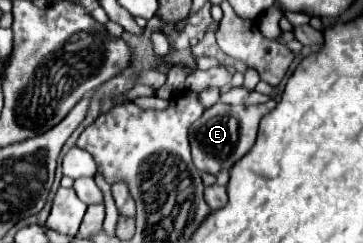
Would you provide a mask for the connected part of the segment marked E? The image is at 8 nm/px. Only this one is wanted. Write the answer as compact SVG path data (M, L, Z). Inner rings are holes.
M271 99L257 107L227 107L223 103L215 103L213 107L205 109L201 119L193 123L189 135L195 167L213 175L217 175L221 169L231 169L233 163L239 161L253 147L257 137L257 121L261 121L269 111L273 111L275 105L275 99Z

